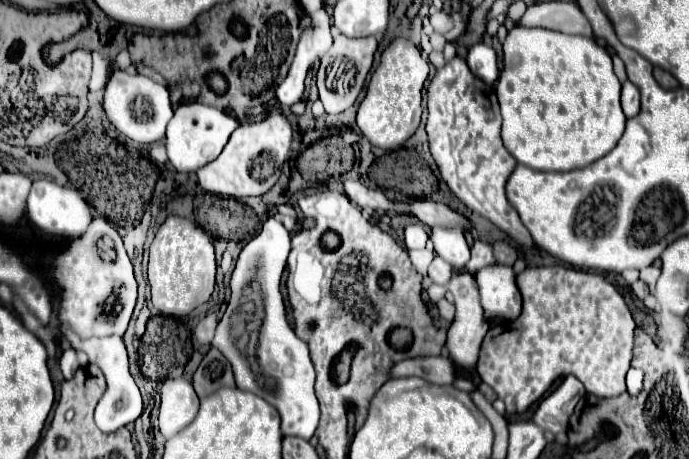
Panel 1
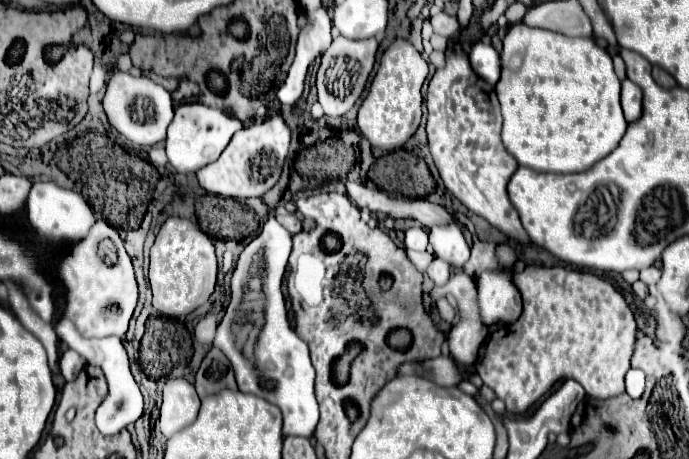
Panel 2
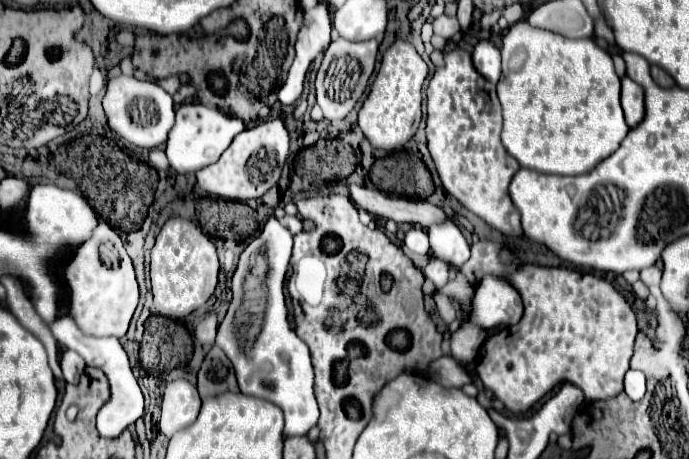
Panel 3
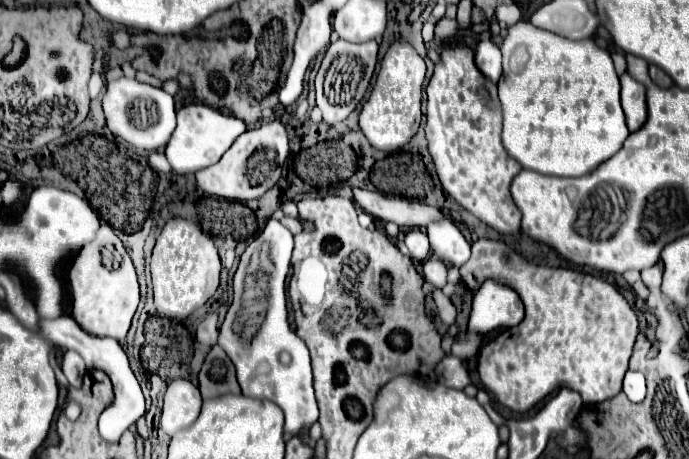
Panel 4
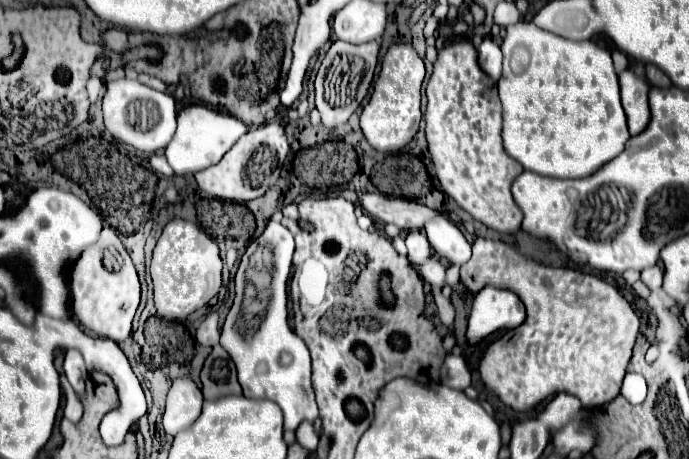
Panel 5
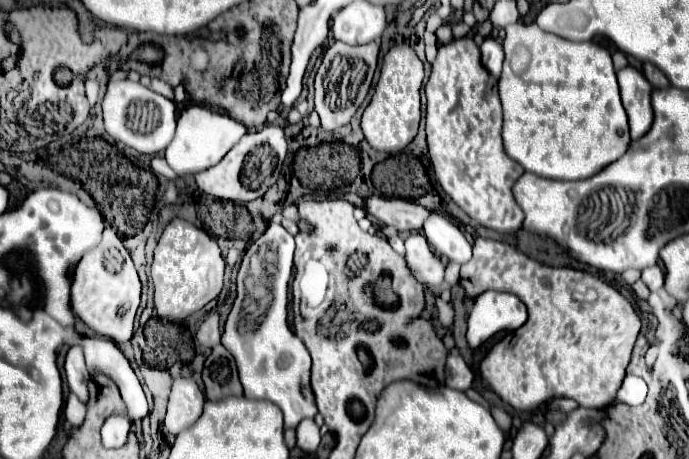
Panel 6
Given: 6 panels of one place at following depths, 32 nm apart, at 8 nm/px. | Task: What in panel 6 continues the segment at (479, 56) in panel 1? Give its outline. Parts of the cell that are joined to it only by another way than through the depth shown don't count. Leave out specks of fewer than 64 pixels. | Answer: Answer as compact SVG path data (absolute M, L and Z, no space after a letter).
M486 38L480 44L480 52L482 52L482 60L484 60L484 66L488 68L488 72L492 72L498 78L498 74L502 70L502 62L504 62L502 44L494 38Z

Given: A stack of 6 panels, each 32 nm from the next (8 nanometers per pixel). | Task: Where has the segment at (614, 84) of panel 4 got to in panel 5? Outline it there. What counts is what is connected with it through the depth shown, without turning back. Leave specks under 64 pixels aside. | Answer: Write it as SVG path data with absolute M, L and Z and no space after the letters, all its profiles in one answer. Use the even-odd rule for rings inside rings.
M518 22L506 28L502 52L504 72L498 80L498 92L504 108L502 140L508 156L518 160L524 170L550 178L586 178L600 170L606 162L614 160L620 152L624 152L630 134L626 126L626 114L620 104L618 78L612 66L610 52L606 48L600 48L590 40L574 42L560 38L552 32L544 32L532 22ZM516 46L526 46L532 56L528 68L522 74L514 74L508 64Z

